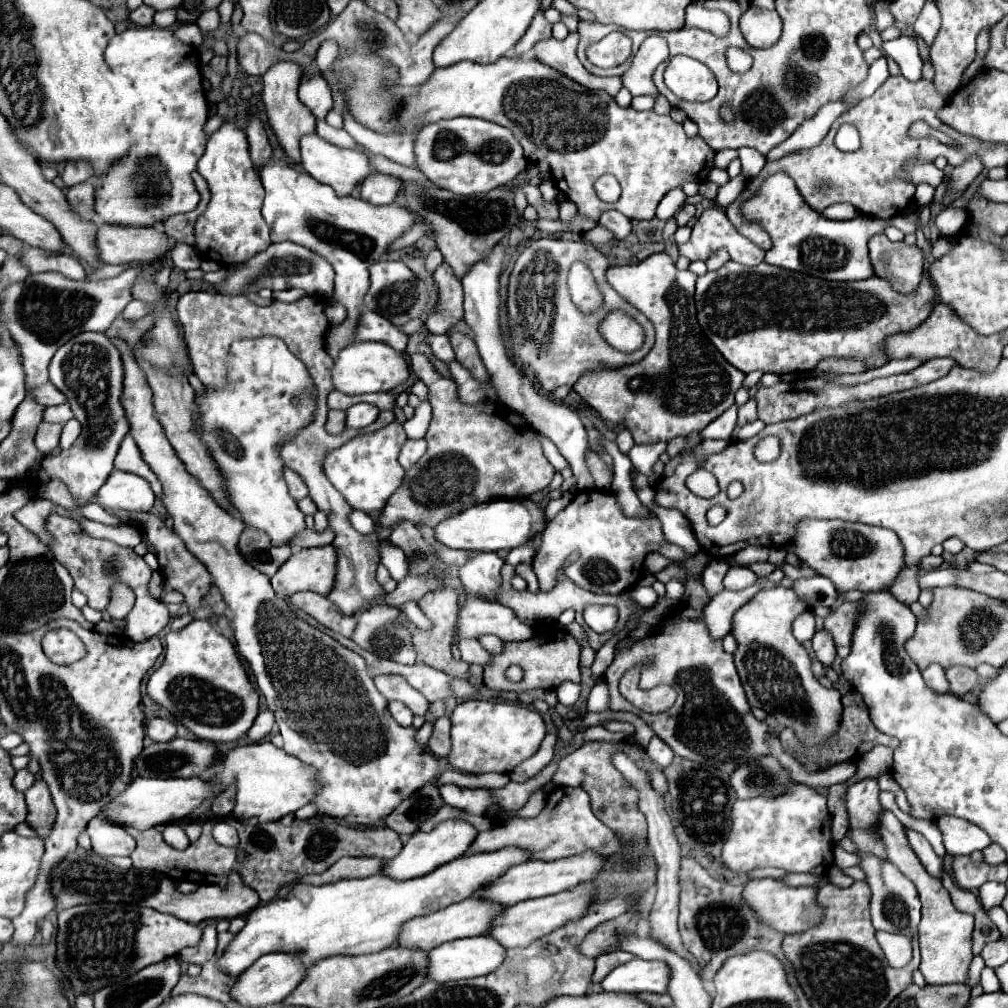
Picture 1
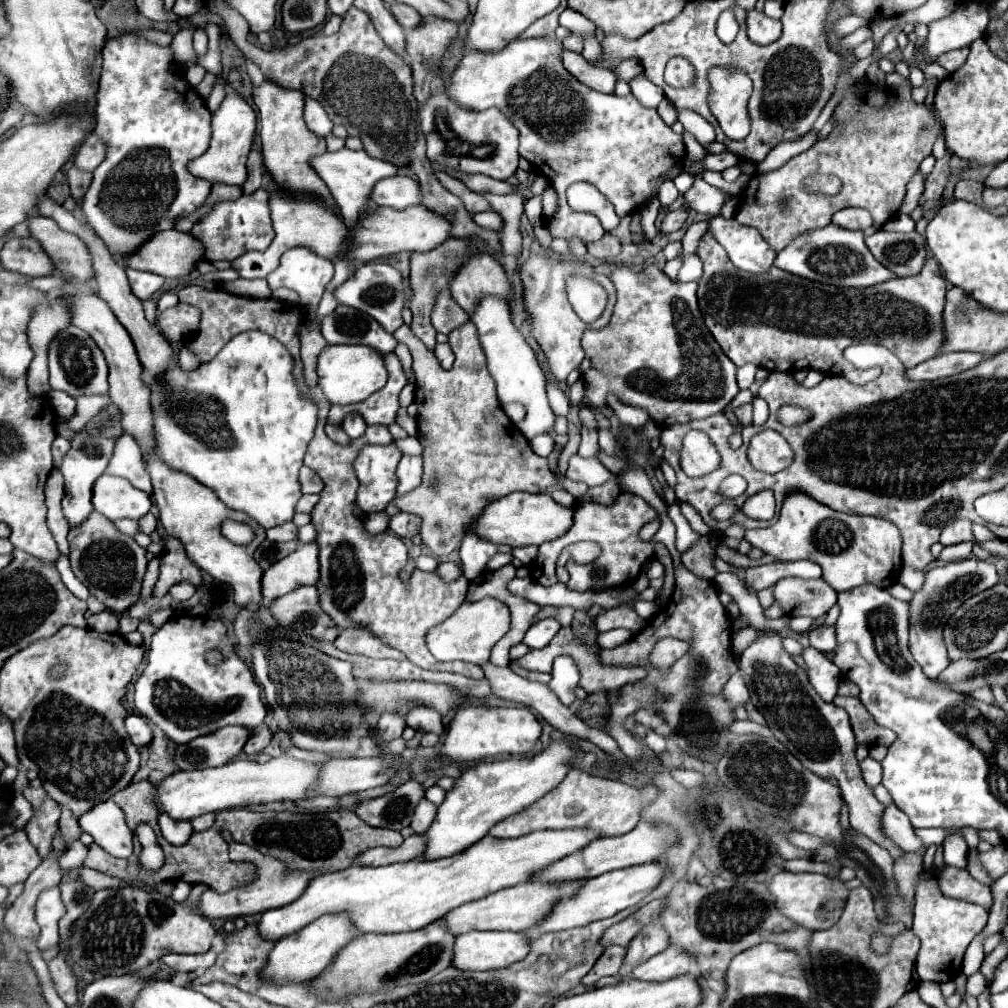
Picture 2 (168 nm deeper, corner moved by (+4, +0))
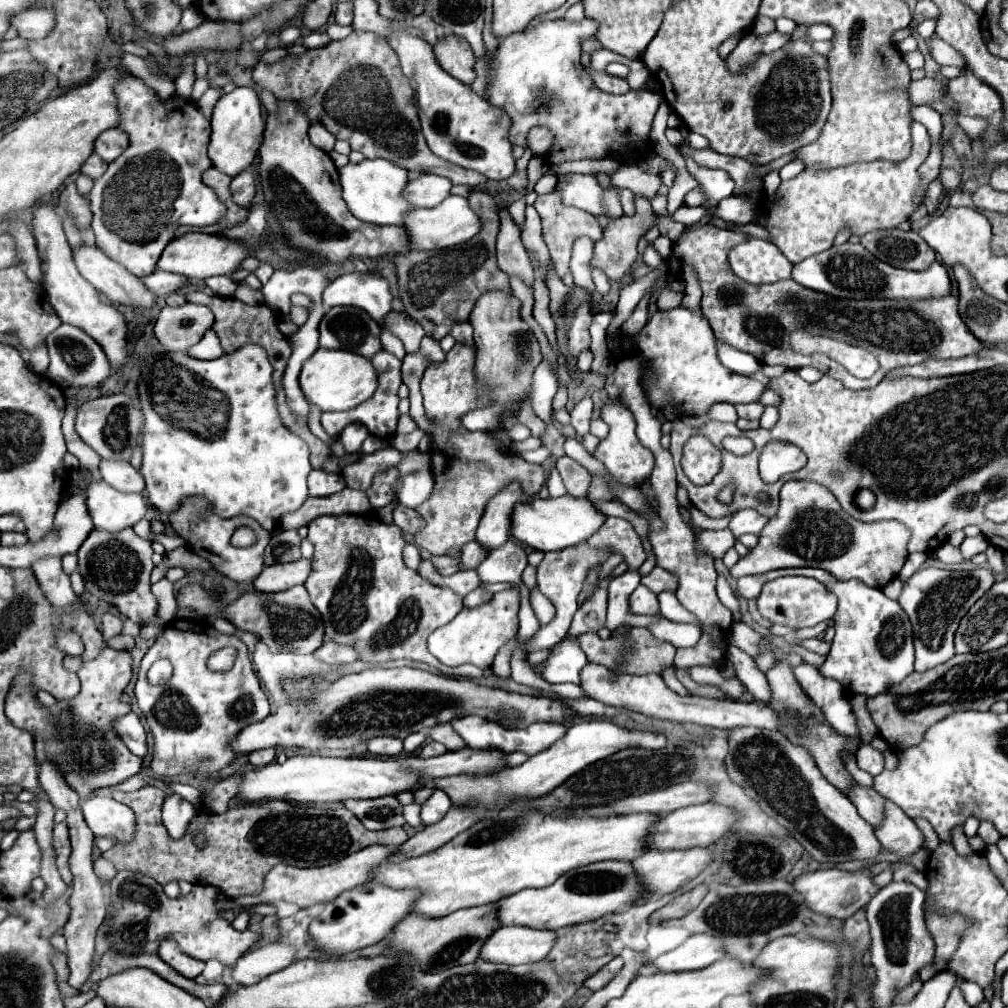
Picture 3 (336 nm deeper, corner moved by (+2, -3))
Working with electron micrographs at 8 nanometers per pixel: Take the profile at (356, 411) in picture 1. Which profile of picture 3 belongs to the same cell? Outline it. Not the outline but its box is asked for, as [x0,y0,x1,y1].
[339,423,369,453]

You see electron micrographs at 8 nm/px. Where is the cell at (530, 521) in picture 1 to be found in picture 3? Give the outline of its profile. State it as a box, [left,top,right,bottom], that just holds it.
[511,495,605,551]

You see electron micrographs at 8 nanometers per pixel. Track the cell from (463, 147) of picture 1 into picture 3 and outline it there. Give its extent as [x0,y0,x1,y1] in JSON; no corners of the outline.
[387,23,515,181]

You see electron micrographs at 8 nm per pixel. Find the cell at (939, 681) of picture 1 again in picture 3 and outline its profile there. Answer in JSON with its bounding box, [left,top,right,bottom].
[899,567,995,671]

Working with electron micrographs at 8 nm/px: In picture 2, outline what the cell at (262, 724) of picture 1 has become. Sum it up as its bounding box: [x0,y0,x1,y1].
[245,726,271,756]

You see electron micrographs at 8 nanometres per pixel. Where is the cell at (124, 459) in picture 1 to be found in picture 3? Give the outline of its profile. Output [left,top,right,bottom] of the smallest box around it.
[99,461,145,493]

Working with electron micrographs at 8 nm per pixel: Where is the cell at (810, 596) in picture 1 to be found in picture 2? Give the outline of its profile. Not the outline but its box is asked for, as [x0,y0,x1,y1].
[773,578,837,618]

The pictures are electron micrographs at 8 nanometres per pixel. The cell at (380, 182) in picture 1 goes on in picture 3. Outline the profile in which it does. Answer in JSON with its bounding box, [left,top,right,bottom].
[405,175,451,207]

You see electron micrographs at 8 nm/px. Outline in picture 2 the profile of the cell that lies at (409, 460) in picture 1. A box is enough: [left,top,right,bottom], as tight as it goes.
[397,456,423,496]

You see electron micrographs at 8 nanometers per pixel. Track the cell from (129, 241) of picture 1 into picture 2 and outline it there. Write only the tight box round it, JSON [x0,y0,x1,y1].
[119,230,205,278]

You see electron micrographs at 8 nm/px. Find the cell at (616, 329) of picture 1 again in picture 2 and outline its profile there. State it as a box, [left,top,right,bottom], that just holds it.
[579,266,739,426]

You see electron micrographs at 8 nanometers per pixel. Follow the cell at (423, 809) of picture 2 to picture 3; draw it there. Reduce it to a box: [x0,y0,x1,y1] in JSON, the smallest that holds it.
[403,803,423,827]

